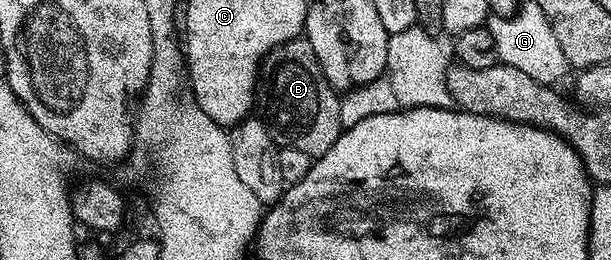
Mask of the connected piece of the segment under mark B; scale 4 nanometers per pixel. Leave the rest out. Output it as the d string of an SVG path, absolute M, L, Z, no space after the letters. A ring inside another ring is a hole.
M301 35L274 47L264 56L259 77L258 105L268 109L262 113L262 120L268 126L270 135L275 139L277 146L297 148L304 151L313 159L321 157L330 147L334 147L336 140L340 138L342 126L340 124L339 107L341 94L332 88L318 59L314 55L314 47L310 47L308 38Z

